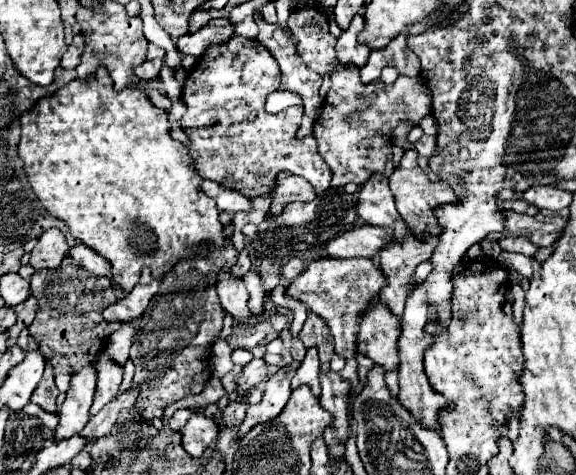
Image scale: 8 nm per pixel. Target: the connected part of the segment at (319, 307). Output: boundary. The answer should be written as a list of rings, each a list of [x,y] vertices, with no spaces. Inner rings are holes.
[[[317,258],[305,266],[305,270],[287,286],[287,294],[305,302],[311,312],[321,316],[331,330],[335,342],[335,354],[345,358],[345,368],[339,370],[341,378],[353,386],[353,396],[357,394],[361,380],[357,376],[357,362],[355,362],[355,336],[357,336],[357,322],[359,314],[367,308],[367,302],[385,286],[387,278],[369,258],[349,258],[349,260],[331,260],[331,258]]]

